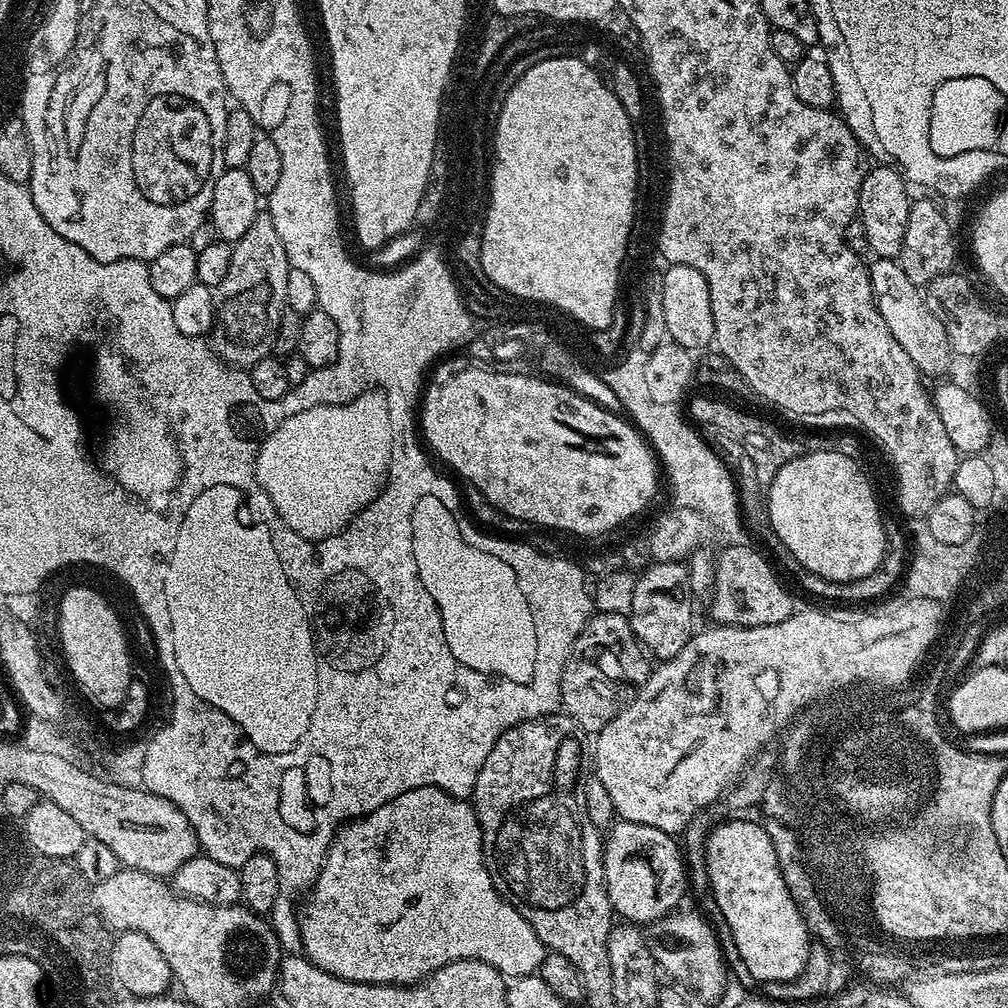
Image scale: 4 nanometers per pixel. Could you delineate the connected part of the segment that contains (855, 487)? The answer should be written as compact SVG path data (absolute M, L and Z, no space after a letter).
M809 451L778 470L768 494L767 514L774 522L776 540L784 552L815 576L832 580L836 584L845 584L866 578L866 574L874 574L882 562L886 547L882 508L876 505L876 496L871 486L864 481L855 462L853 457L844 453Z

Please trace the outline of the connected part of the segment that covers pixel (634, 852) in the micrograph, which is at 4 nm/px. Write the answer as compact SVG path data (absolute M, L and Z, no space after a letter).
M620 820L607 829L602 840L604 849L604 884L608 887L608 897L612 911L617 917L637 926L645 926L651 920L660 922L680 904L684 891L688 888L688 876L684 873L684 860L680 848L673 837L654 826L642 826L629 820Z

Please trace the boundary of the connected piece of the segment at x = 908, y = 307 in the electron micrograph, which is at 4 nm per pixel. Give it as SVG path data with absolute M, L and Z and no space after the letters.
M873 259L868 273L872 283L872 295L876 298L876 305L886 322L886 326L890 326L890 334L894 334L894 338L898 338L898 346L902 346L902 350L906 350L906 354L910 354L910 362L914 362L914 366L920 371L921 377L947 377L944 375L947 374L952 360L954 361L954 353L942 322L938 322L938 318L924 300L924 292L914 282L910 282L910 278L906 278L906 270L902 270L902 266L896 260Z

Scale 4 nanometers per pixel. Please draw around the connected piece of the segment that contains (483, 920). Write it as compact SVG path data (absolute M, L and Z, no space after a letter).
M411 788L398 798L378 806L368 816L361 816L349 820L336 829L328 851L324 854L324 862L320 866L320 873L313 880L308 901L304 909L299 909L300 921L300 948L303 955L314 966L323 972L329 972L343 980L353 980L359 984L398 984L411 986L437 972L442 966L453 964L459 960L481 960L491 968L497 968L505 978L519 978L539 973L540 964L544 961L546 949L538 941L536 931L530 926L526 918L514 905L502 895L497 881L488 872L488 865L484 862L484 839L480 833L480 823L476 817L476 810L467 799L451 796L441 788Z

